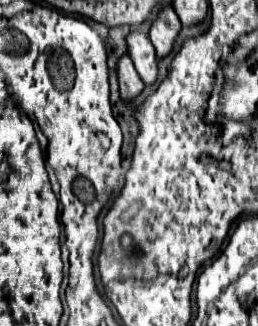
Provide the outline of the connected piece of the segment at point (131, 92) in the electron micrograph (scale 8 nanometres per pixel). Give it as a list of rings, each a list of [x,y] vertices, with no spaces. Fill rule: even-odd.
[[[124,55],[118,61],[118,83],[120,83],[120,97],[122,97],[124,103],[134,101],[144,89],[144,83],[138,77],[138,73],[136,73],[128,55]]]

